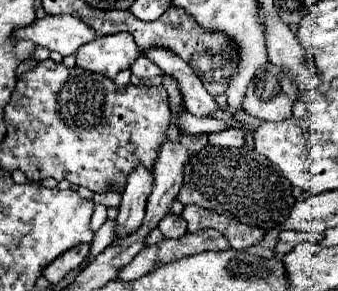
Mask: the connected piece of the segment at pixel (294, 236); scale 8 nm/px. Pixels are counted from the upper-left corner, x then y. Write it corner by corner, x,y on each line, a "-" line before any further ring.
282,231
274,251
280,253
280,255
286,255
296,245
306,243
306,241
322,241
322,235
318,235
318,233
302,233
302,231

